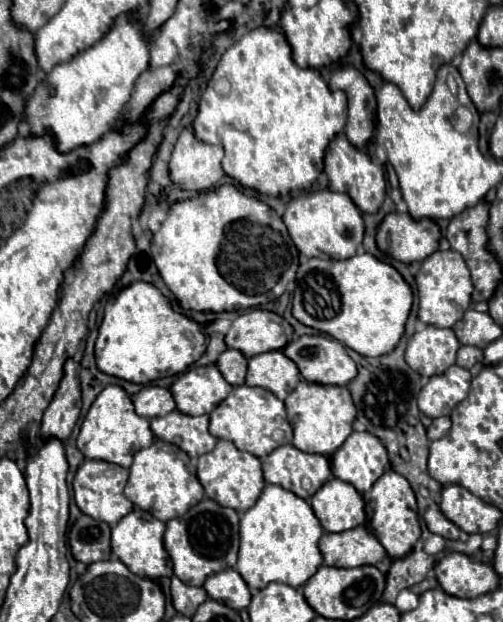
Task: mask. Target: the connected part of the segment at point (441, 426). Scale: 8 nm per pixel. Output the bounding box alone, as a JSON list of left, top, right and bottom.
[428,417,450,441]

